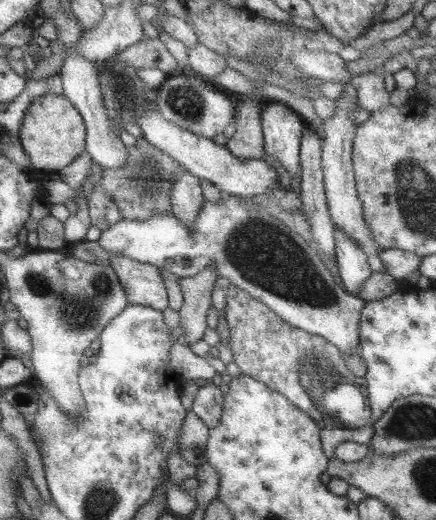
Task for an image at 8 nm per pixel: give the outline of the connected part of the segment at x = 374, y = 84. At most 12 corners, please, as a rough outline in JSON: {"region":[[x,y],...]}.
{"region":[[361,73],[348,83],[374,113],[389,106],[383,74]]}

